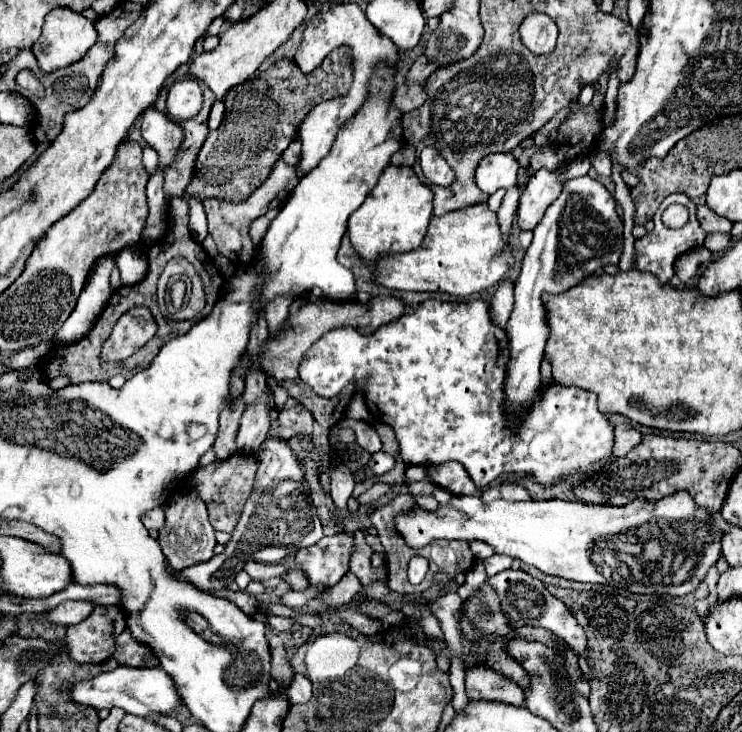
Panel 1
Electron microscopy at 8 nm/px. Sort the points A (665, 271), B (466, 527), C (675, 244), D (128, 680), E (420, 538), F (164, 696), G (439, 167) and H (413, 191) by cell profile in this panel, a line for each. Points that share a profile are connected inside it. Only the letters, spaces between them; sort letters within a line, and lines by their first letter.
A C
B E
D F
G
H

